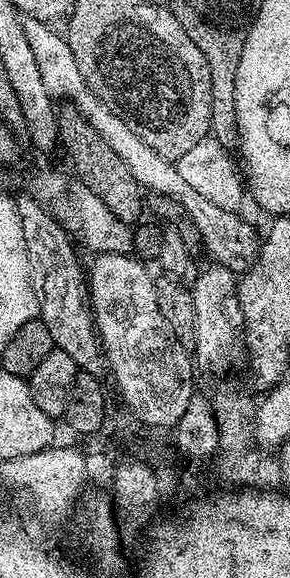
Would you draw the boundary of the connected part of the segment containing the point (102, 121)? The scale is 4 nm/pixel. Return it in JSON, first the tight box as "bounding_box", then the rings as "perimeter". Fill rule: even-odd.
{"bounding_box":[22,16,261,274],"perimeter":[[[23,16],[22,21],[25,38],[29,40],[33,58],[37,58],[37,67],[41,70],[41,82],[45,82],[45,90],[49,90],[52,98],[56,101],[63,100],[59,102],[66,102],[83,115],[85,122],[89,122],[89,126],[93,126],[93,130],[97,130],[97,134],[101,134],[105,143],[117,153],[117,158],[121,158],[121,162],[129,166],[129,174],[137,178],[140,188],[156,196],[169,198],[172,205],[180,204],[191,215],[190,227],[200,231],[202,247],[207,248],[214,263],[224,264],[230,272],[236,274],[249,271],[258,257],[261,243],[260,237],[255,237],[254,226],[249,221],[242,220],[238,211],[225,210],[217,206],[217,202],[209,202],[205,194],[197,194],[197,190],[193,190],[193,186],[189,186],[189,182],[181,178],[178,163],[167,160],[157,154],[157,150],[145,146],[145,142],[141,142],[141,138],[137,138],[137,134],[133,134],[133,130],[129,130],[129,126],[125,126],[125,122],[121,122],[121,118],[117,118],[117,114],[113,114],[109,106],[105,106],[95,97],[85,78],[81,78],[77,58],[73,58],[73,50],[69,50],[66,35],[59,33],[58,36],[51,29],[54,27],[50,23],[32,16]]]}

